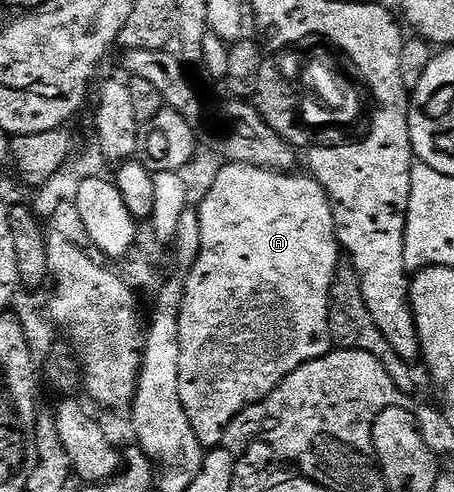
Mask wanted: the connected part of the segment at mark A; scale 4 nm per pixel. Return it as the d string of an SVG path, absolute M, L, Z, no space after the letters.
M227 162L222 165L220 172L217 174L216 182L209 190L205 200L198 204L197 211L199 221L201 222L201 250L199 256L195 259L195 265L186 273L185 285L183 288L183 305L181 306L181 314L179 315L179 345L181 346L181 366L179 367L179 381L181 382L181 406L185 406L185 410L189 414L189 426L193 426L193 434L197 434L197 442L201 442L204 449L210 450L222 445L223 435L229 426L229 422L233 422L239 415L248 408L250 404L260 404L269 394L273 394L273 390L279 388L279 384L285 378L289 378L289 374L293 374L293 370L297 370L302 364L313 362L317 358L326 356L332 351L333 341L331 339L331 327L329 326L329 310L331 309L331 287L335 281L335 272L341 267L341 249L339 246L339 233L335 227L335 210L331 203L331 199L327 196L327 191L316 182L315 177L310 174L304 176L295 176L296 174L288 174L286 172L274 172L272 168L259 168L256 164L234 164Z

